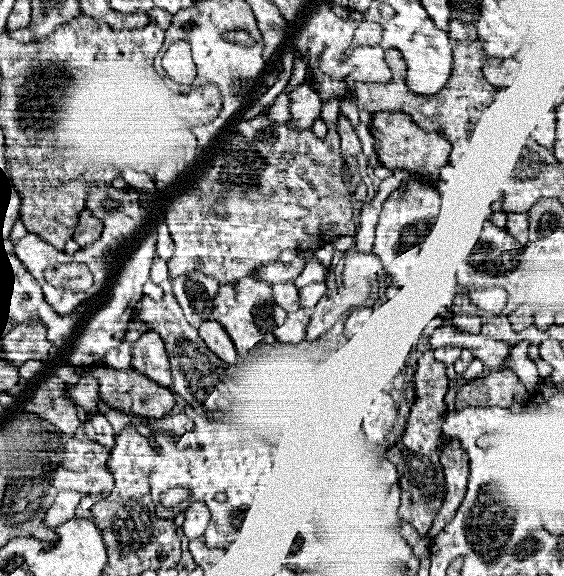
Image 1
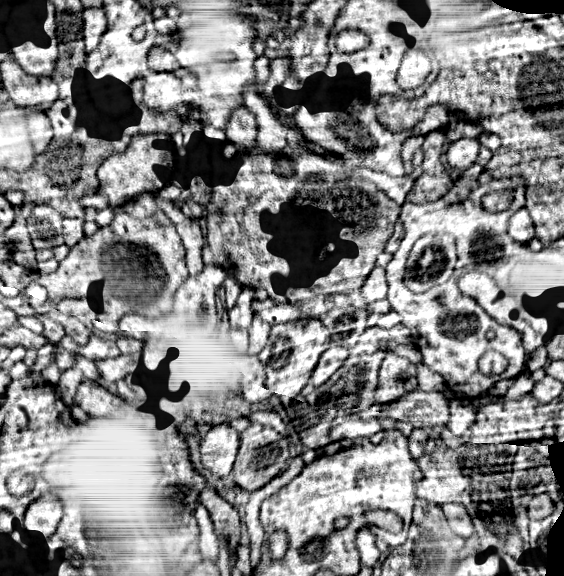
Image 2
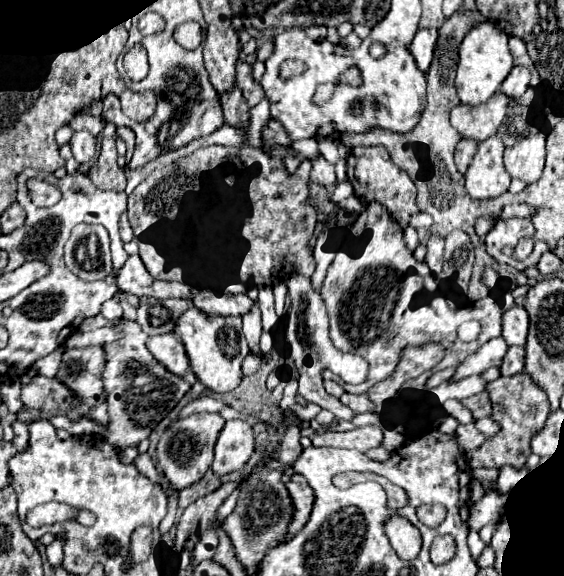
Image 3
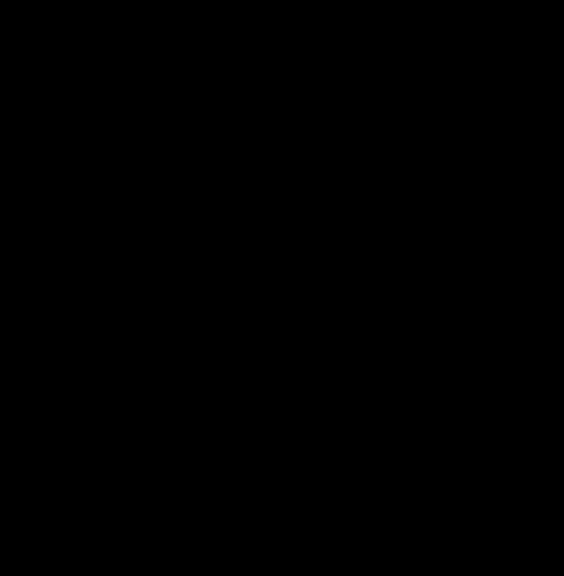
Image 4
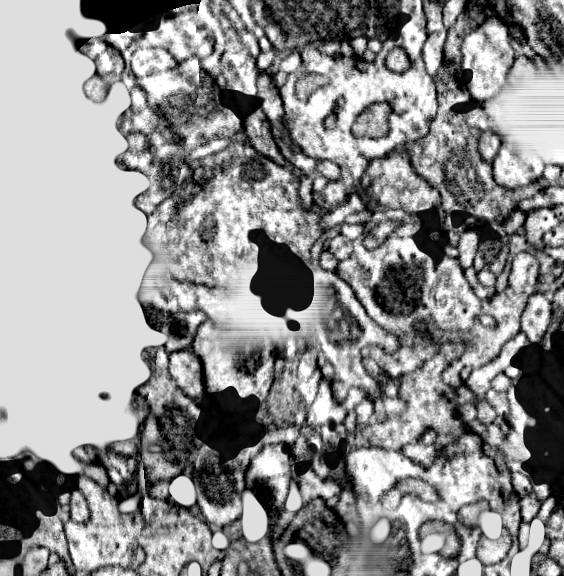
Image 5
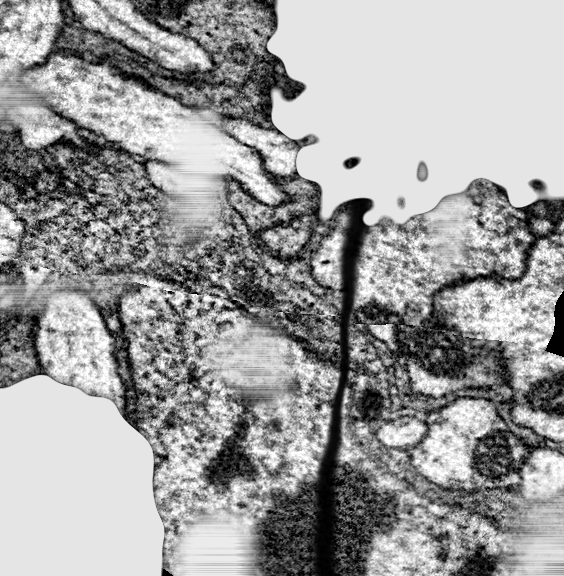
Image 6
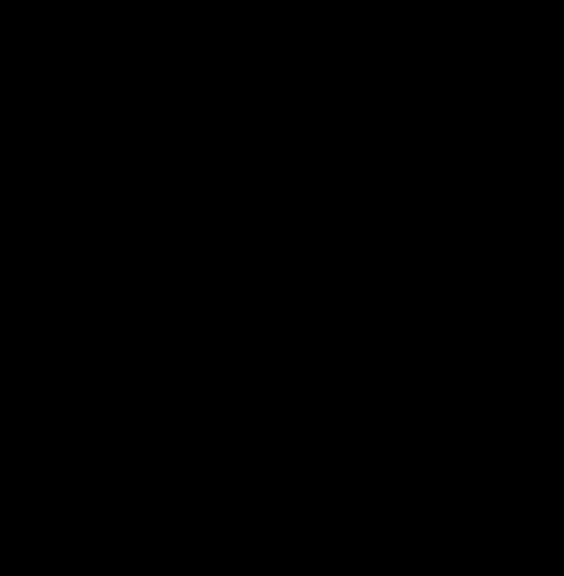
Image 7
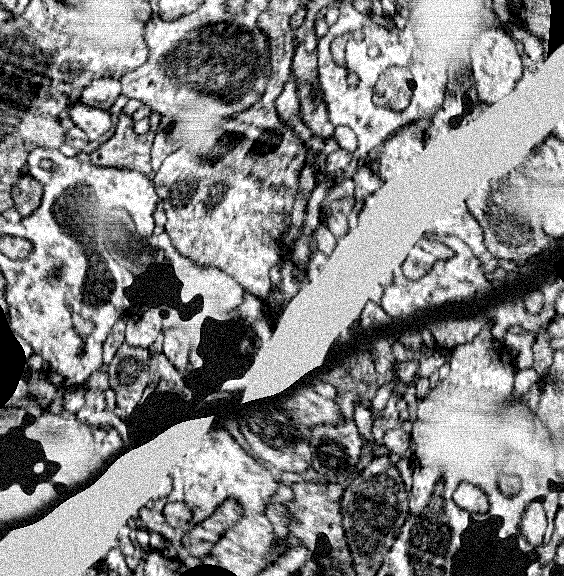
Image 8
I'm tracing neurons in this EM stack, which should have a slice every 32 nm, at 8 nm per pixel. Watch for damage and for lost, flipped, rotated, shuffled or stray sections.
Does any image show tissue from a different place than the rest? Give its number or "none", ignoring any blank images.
6

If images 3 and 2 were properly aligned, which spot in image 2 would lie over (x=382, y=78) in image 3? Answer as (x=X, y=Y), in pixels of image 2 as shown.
(x=130, y=60)

